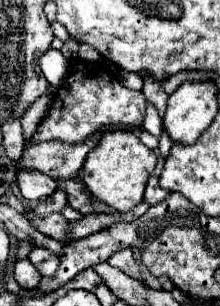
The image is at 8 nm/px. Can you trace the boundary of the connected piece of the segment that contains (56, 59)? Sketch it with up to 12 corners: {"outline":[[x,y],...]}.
{"outline":[[48,50],[40,68],[51,85],[61,86],[69,61],[62,52]]}

